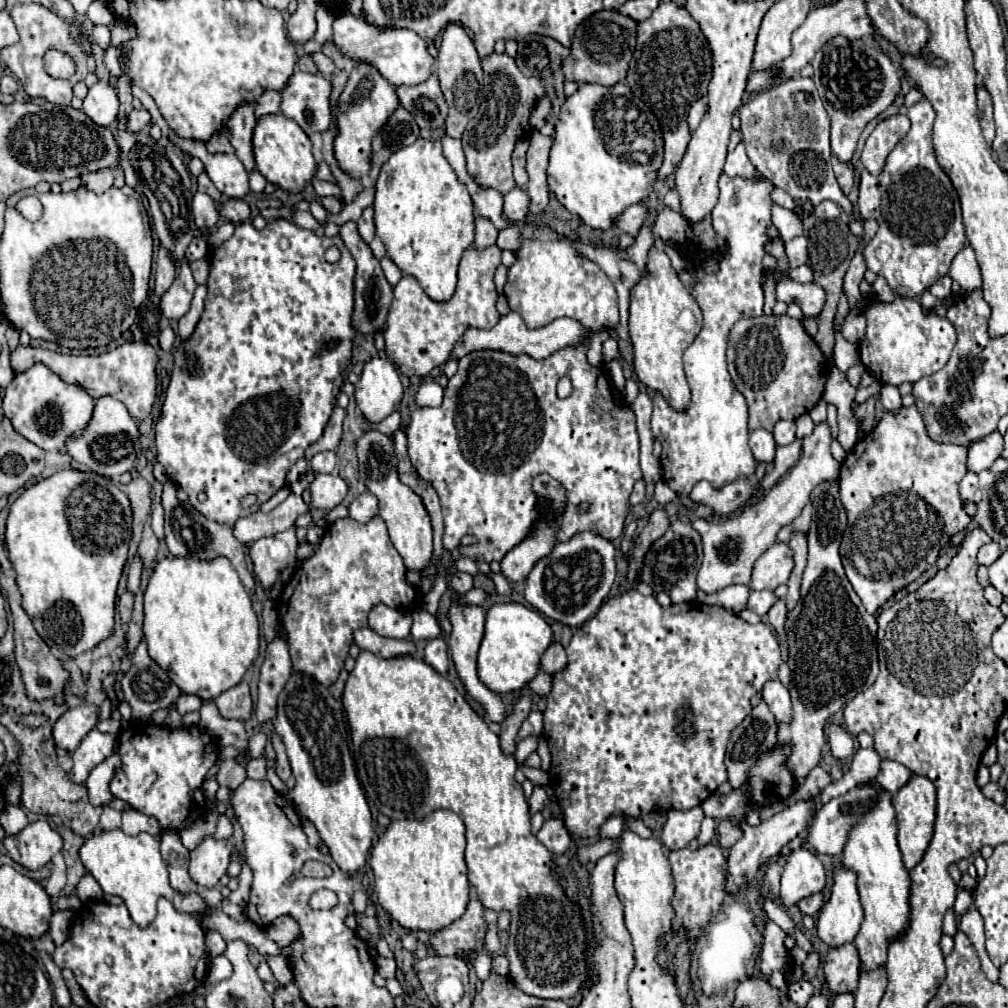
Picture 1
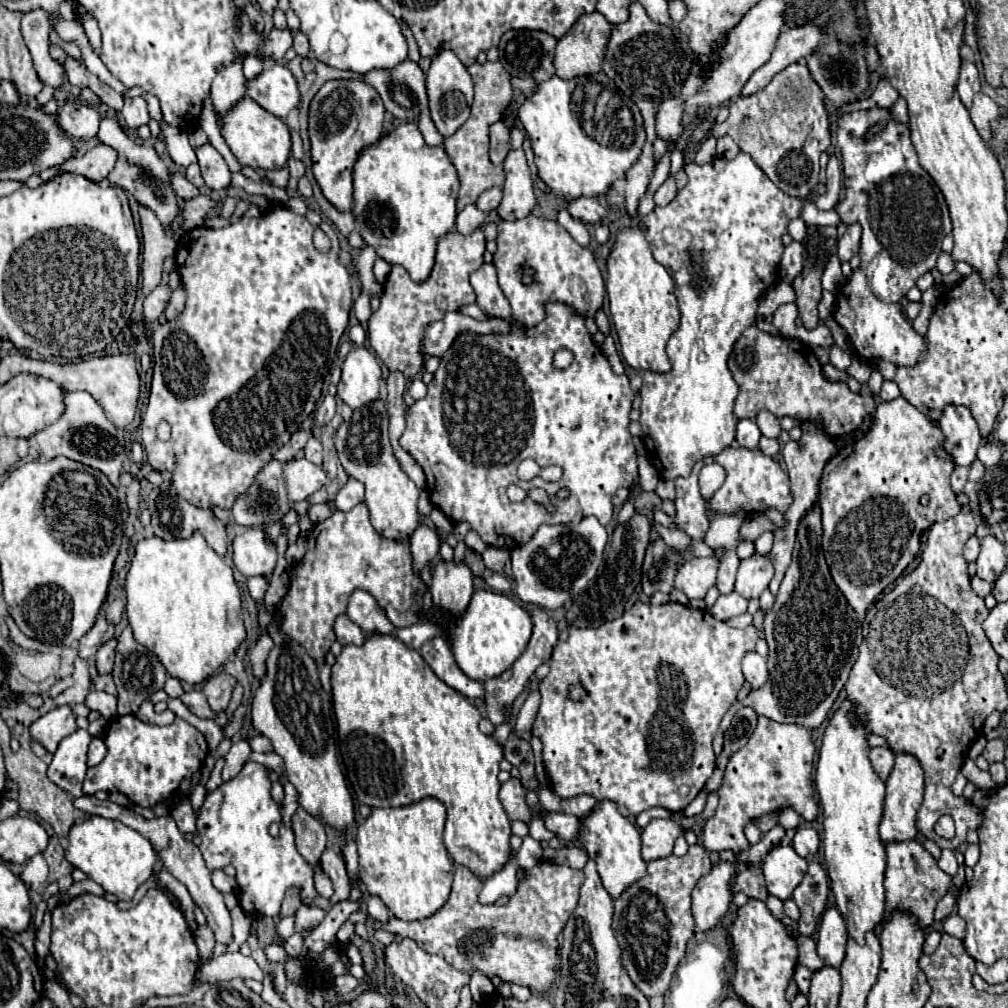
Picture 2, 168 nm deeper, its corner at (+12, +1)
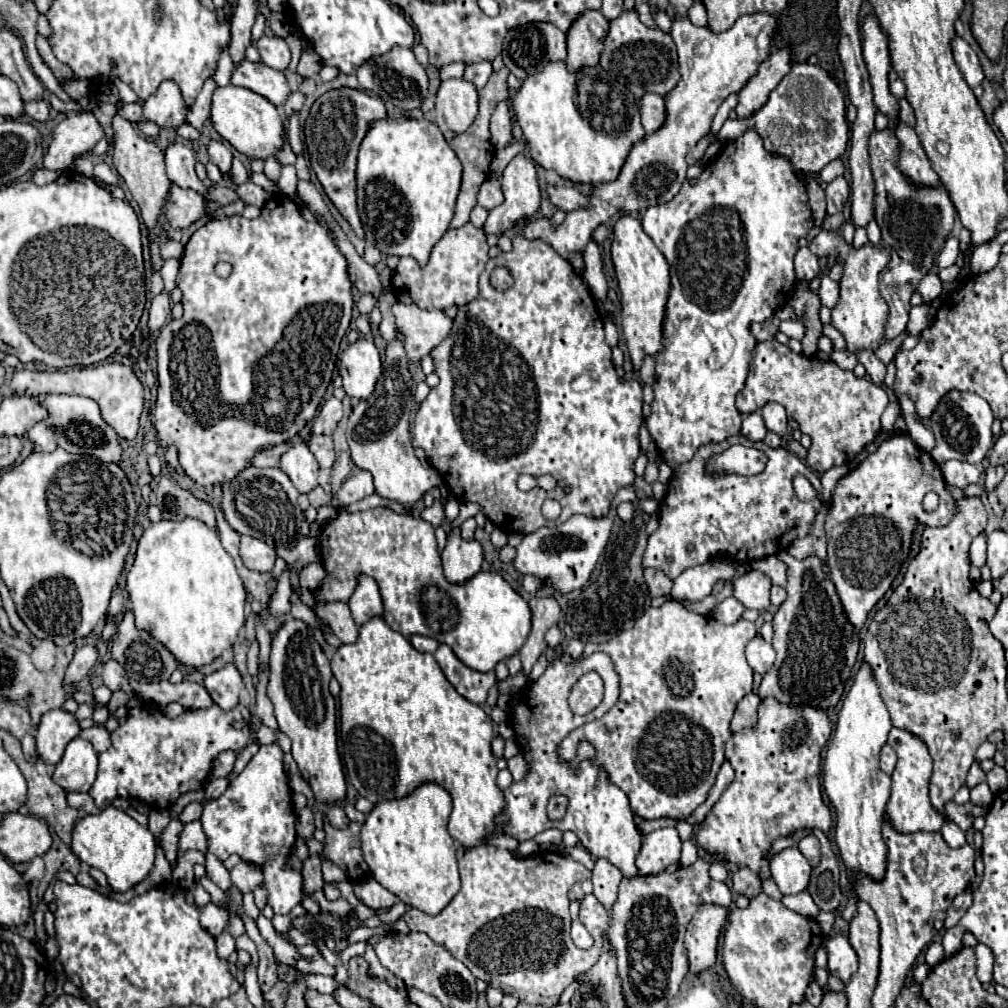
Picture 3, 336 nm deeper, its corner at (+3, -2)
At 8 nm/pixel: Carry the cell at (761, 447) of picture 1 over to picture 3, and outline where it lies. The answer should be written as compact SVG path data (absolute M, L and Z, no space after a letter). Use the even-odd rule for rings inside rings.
M751 412L743 418L743 426L741 426L741 434L745 438L749 438L751 442L759 442L765 438L767 434L767 428L765 428L765 422L761 418L759 412Z

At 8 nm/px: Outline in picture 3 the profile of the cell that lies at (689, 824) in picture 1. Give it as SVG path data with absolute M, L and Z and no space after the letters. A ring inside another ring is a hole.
M661 828L643 836L643 844L637 854L635 866L641 876L659 874L669 864L675 864L679 860L679 852L681 852L681 840L677 836L677 830Z

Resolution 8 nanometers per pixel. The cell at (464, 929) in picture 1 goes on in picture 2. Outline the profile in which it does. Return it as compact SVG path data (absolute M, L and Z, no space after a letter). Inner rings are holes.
M540 861L536 867L528 869L528 877L518 885L518 891L512 895L508 905L484 907L478 903L482 881L466 867L456 865L450 899L440 911L422 921L400 921L390 917L386 925L376 923L376 929L410 937L424 951L444 957L450 965L466 973L478 969L488 977L498 975L504 981L530 989L548 989L560 965L556 937L578 903L582 883L582 871Z

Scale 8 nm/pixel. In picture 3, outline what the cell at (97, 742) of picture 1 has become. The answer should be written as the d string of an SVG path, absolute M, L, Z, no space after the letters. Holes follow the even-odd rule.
M73 738L61 762L55 766L53 780L67 792L87 792L97 776L97 752L83 738Z

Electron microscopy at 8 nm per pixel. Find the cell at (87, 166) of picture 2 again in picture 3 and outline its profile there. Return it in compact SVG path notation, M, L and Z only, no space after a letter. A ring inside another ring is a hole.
M119 114L113 118L113 130L115 130L115 144L113 144L113 162L115 162L115 168L117 172L123 176L127 188L131 190L133 198L137 200L139 208L141 208L141 216L143 216L143 222L145 226L151 230L153 234L153 246L151 246L151 256L153 256L153 262L155 262L155 268L157 272L153 274L151 278L151 292L153 294L159 294L163 292L163 280L159 276L159 270L163 266L163 260L159 256L159 244L161 240L165 240L163 232L161 232L161 224L159 224L159 218L163 214L163 200L167 198L167 192L169 192L169 184L171 180L167 178L167 172L165 172L165 162L163 162L163 152L161 148L149 140L149 138L143 138L137 134L135 130L135 124L127 122L125 118L121 118Z

